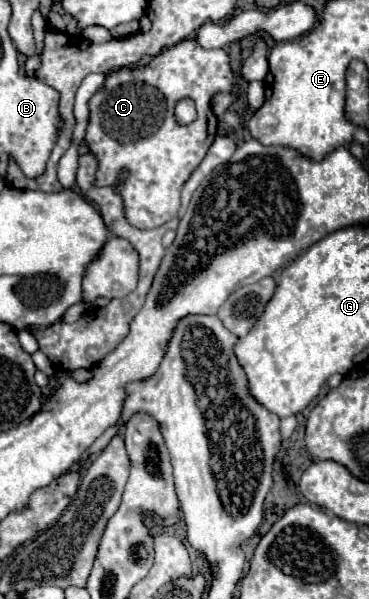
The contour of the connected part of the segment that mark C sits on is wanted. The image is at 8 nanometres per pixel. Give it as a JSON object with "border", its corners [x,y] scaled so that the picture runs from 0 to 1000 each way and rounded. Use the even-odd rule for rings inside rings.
{"border":[[[493,67],[488,73],[477,73],[477,77],[466,77],[466,80],[450,80],[444,87],[434,87],[428,93],[417,93],[396,110],[331,114],[331,117],[320,117],[320,120],[293,124],[287,134],[282,134],[282,140],[276,140],[276,147],[244,164],[244,177],[238,177],[238,180],[244,180],[244,200],[238,200],[238,210],[233,210],[228,237],[238,240],[238,250],[244,250],[244,254],[260,260],[260,267],[266,267],[266,284],[260,284],[260,294],[255,294],[255,307],[260,307],[260,311],[309,311],[309,307],[314,307],[314,297],[320,297],[320,287],[325,287],[331,280],[347,280],[352,294],[347,294],[347,301],[331,307],[325,324],[331,324],[331,331],[336,331],[341,364],[347,364],[347,371],[352,371],[358,377],[369,377],[369,381],[423,381],[423,377],[439,377],[444,371],[455,371],[461,364],[477,361],[482,344],[488,344],[488,317],[493,317],[493,307],[509,301],[509,294],[526,287],[526,280],[553,267],[553,260],[558,260],[569,240],[575,240],[580,230],[585,230],[591,197],[580,194],[580,187],[575,187],[575,180],[569,180],[569,164],[575,164],[585,154],[623,154],[623,147],[631,145],[631,137],[634,122],[623,110],[623,93],[618,93],[607,83],[553,83],[553,80],[542,80],[526,67]],[[493,164],[526,167],[531,184],[537,184],[537,197],[531,197],[526,204],[504,207],[504,210],[499,210],[499,207],[482,207],[482,200],[477,200],[477,194],[472,194],[472,177],[477,177]]]}

